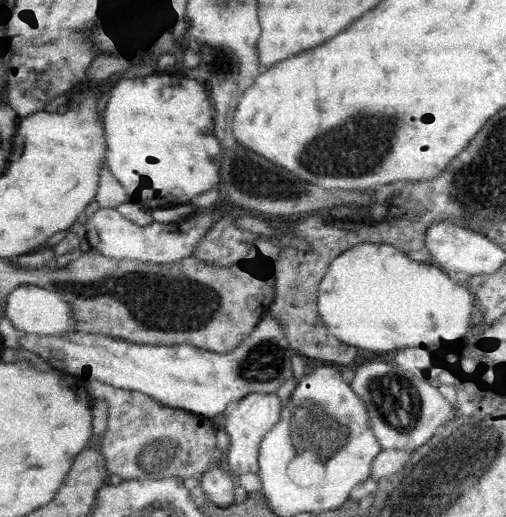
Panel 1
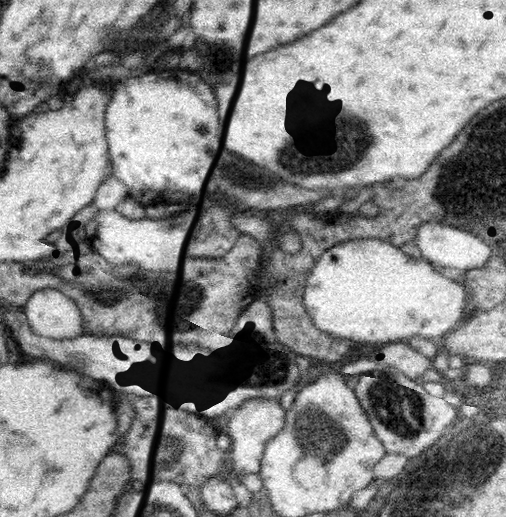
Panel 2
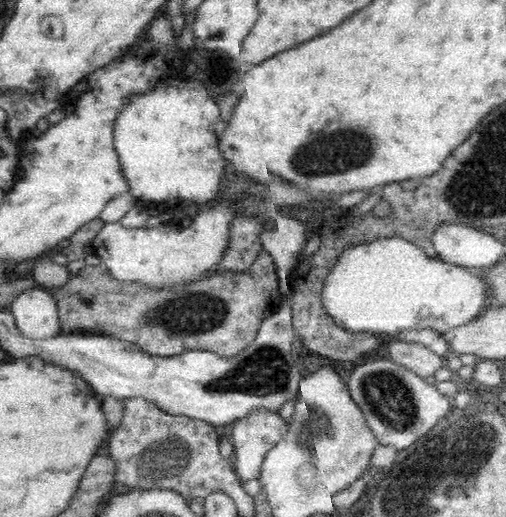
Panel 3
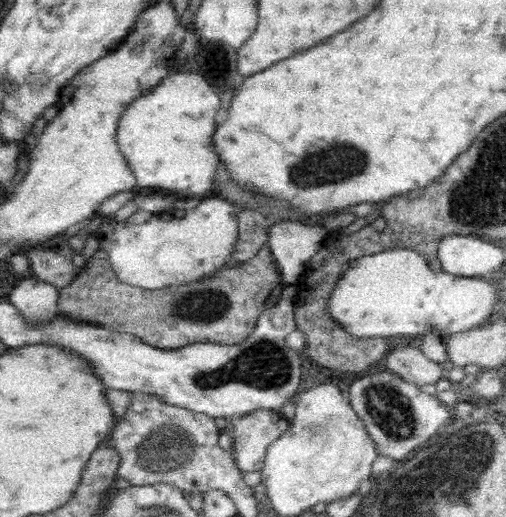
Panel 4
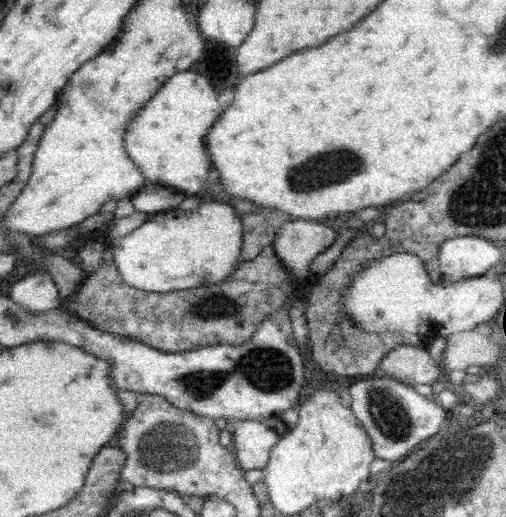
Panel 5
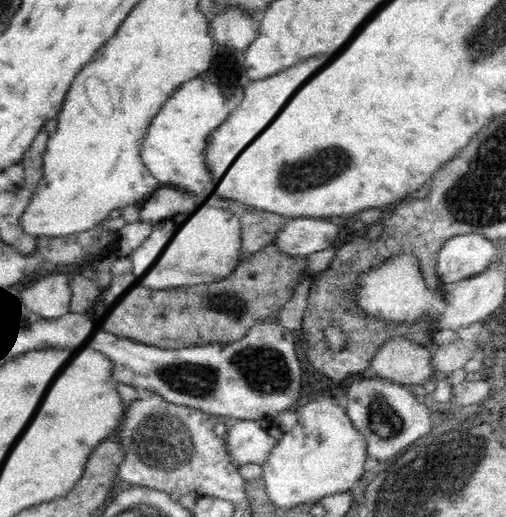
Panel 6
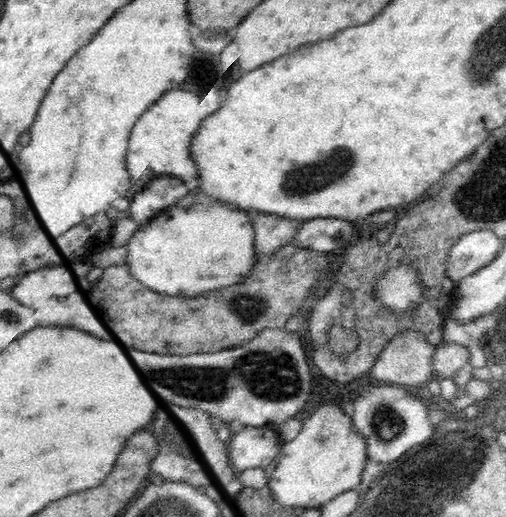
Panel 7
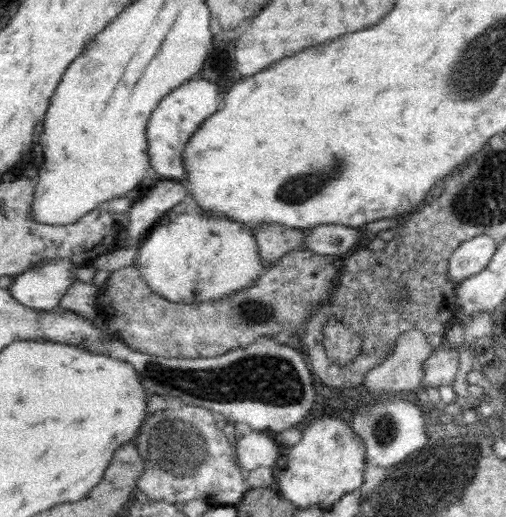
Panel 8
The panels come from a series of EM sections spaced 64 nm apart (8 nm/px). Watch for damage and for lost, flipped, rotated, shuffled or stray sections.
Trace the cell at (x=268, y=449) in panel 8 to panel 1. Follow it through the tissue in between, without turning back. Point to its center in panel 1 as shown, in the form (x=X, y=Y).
(x=255, y=415)

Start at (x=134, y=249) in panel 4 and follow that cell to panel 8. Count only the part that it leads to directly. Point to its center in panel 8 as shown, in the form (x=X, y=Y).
(x=193, y=257)

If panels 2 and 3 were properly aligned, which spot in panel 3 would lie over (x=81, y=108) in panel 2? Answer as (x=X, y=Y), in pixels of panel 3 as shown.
(x=86, y=118)

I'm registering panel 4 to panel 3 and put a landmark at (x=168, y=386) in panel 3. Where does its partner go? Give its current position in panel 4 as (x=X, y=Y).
(x=167, y=378)

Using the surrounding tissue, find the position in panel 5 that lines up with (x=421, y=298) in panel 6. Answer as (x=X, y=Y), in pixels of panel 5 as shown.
(x=424, y=300)

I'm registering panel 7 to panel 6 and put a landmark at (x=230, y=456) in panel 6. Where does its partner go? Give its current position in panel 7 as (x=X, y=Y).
(x=230, y=462)

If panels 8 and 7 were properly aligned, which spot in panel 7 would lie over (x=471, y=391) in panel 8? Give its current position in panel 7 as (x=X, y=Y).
(x=473, y=387)

